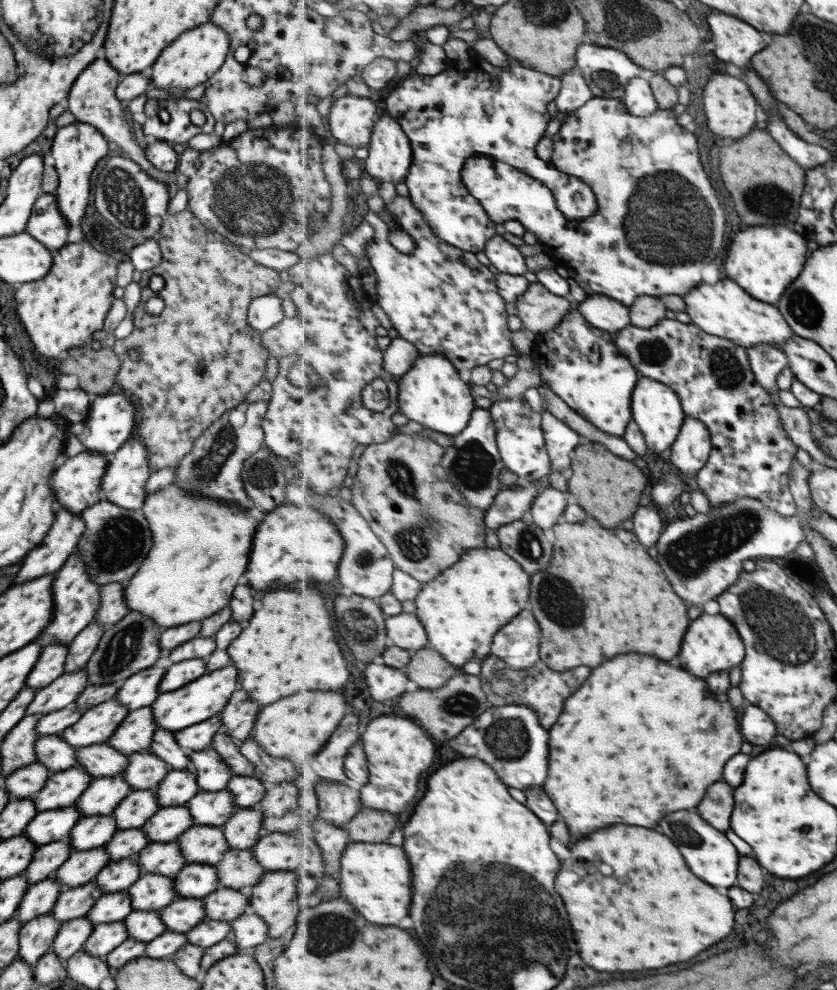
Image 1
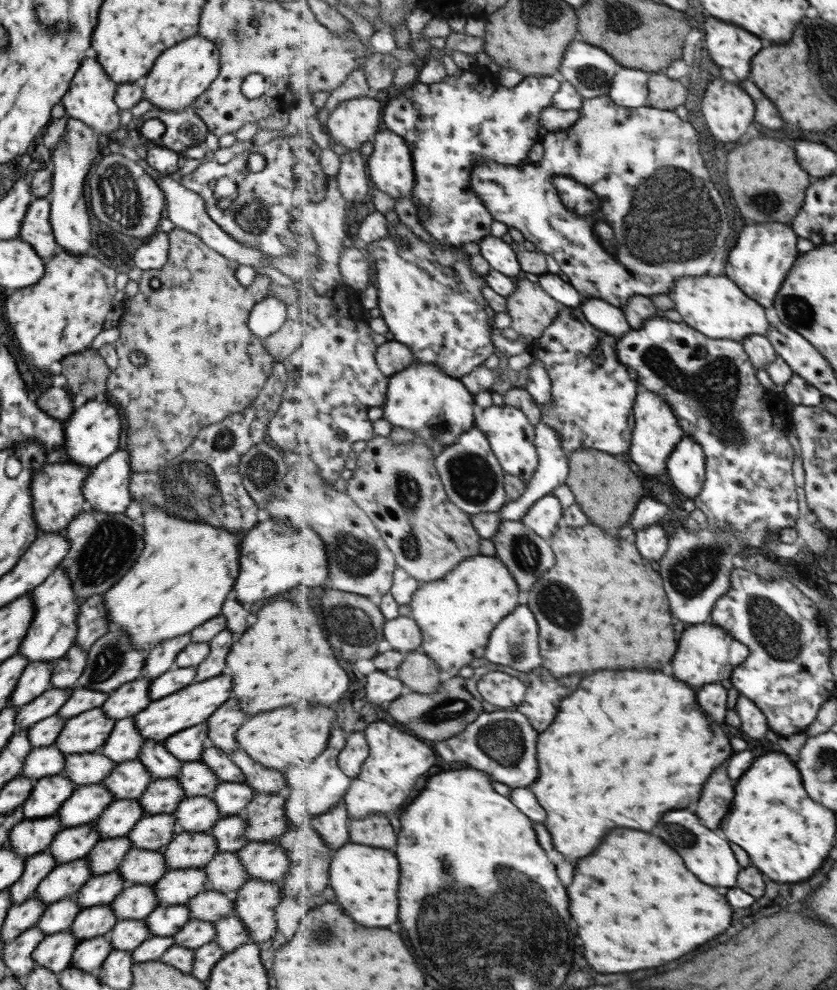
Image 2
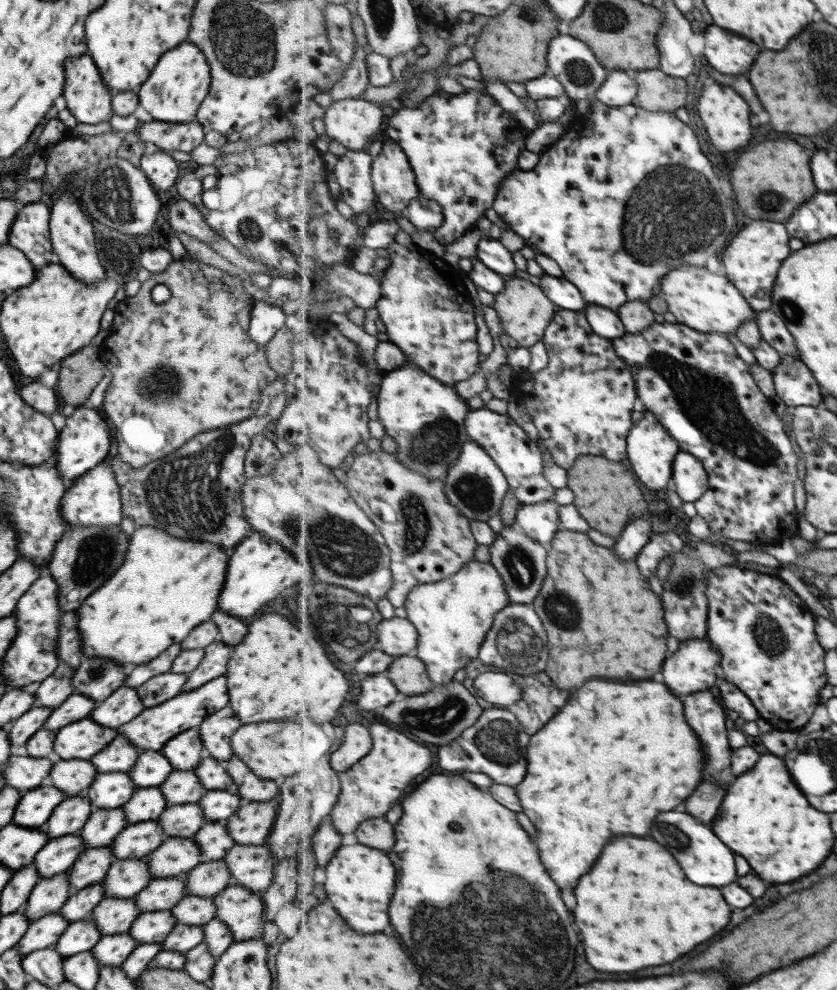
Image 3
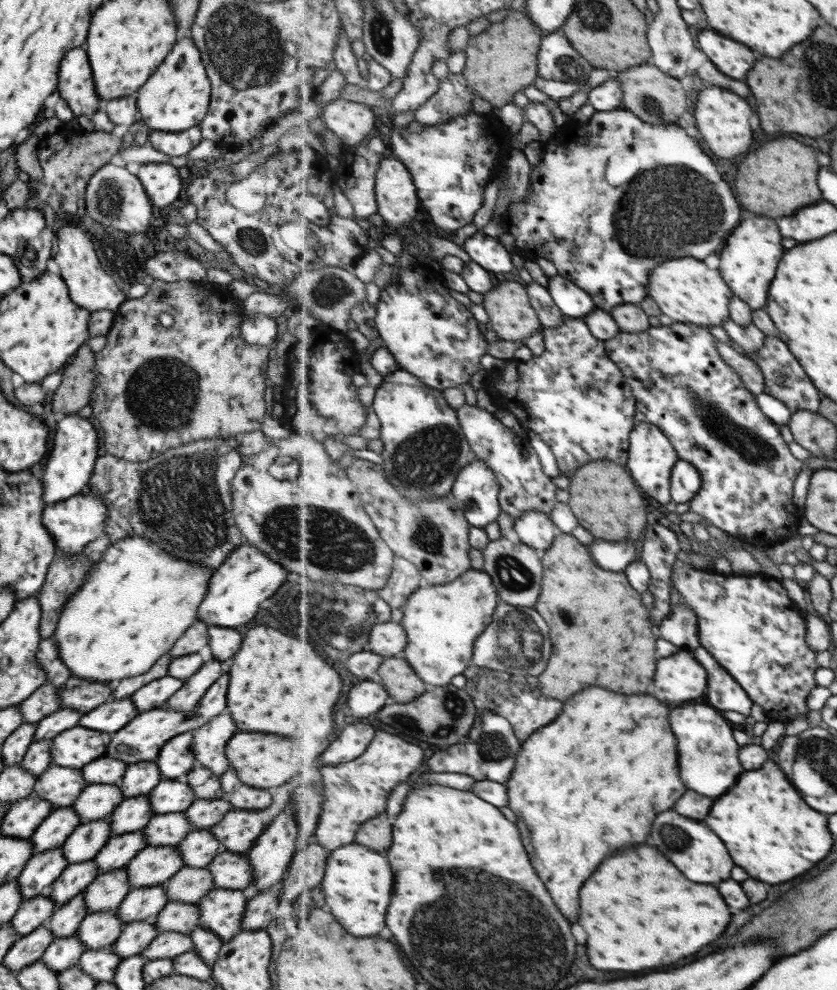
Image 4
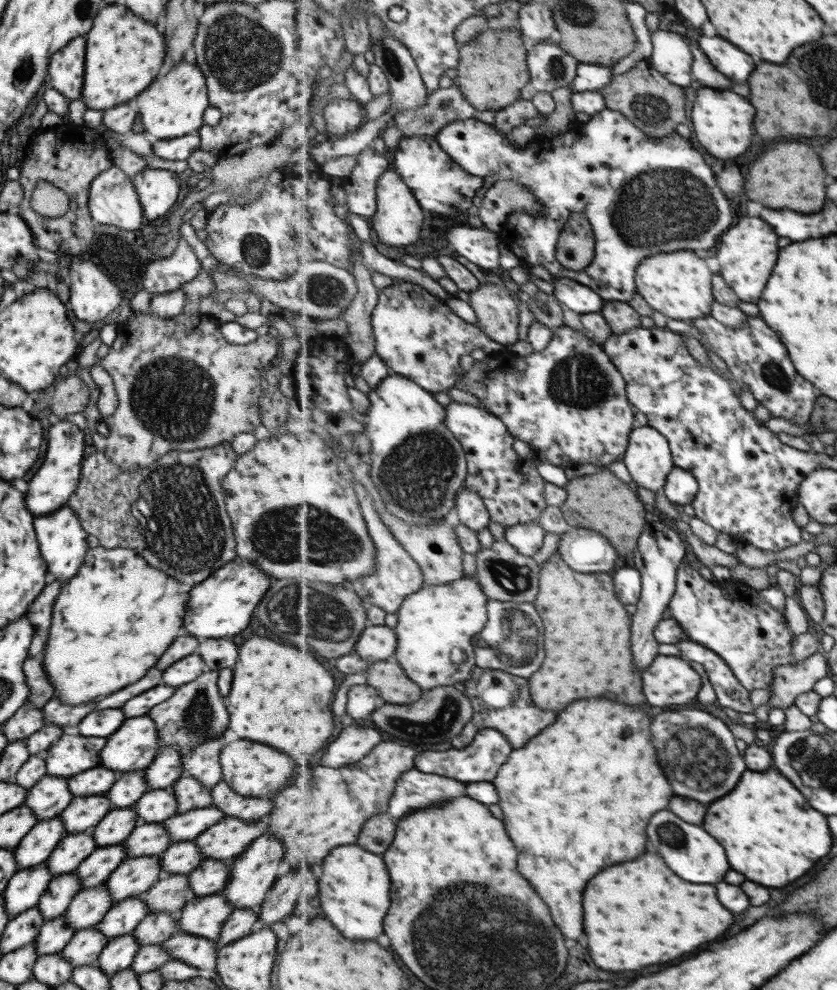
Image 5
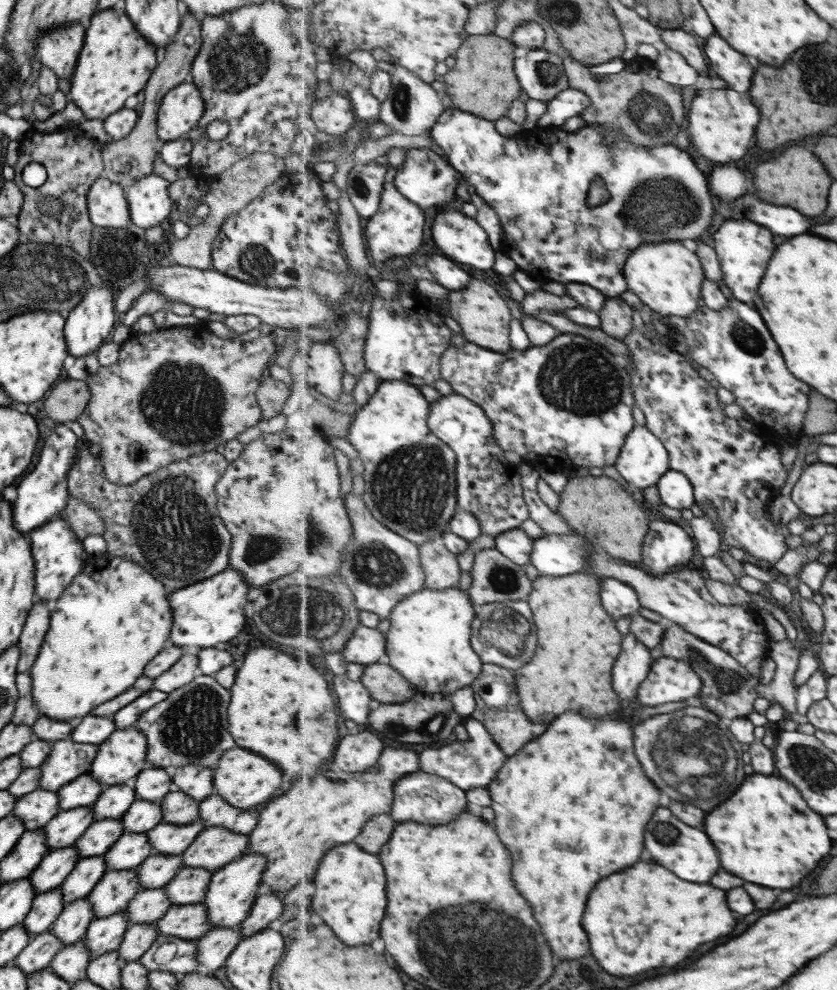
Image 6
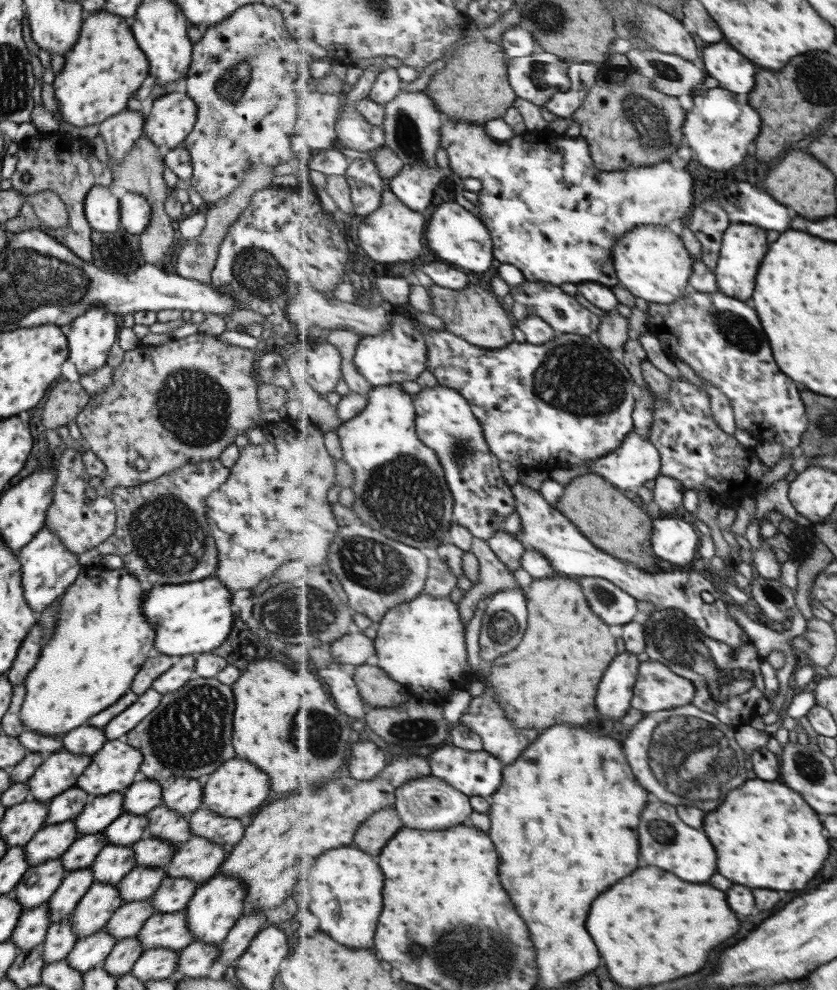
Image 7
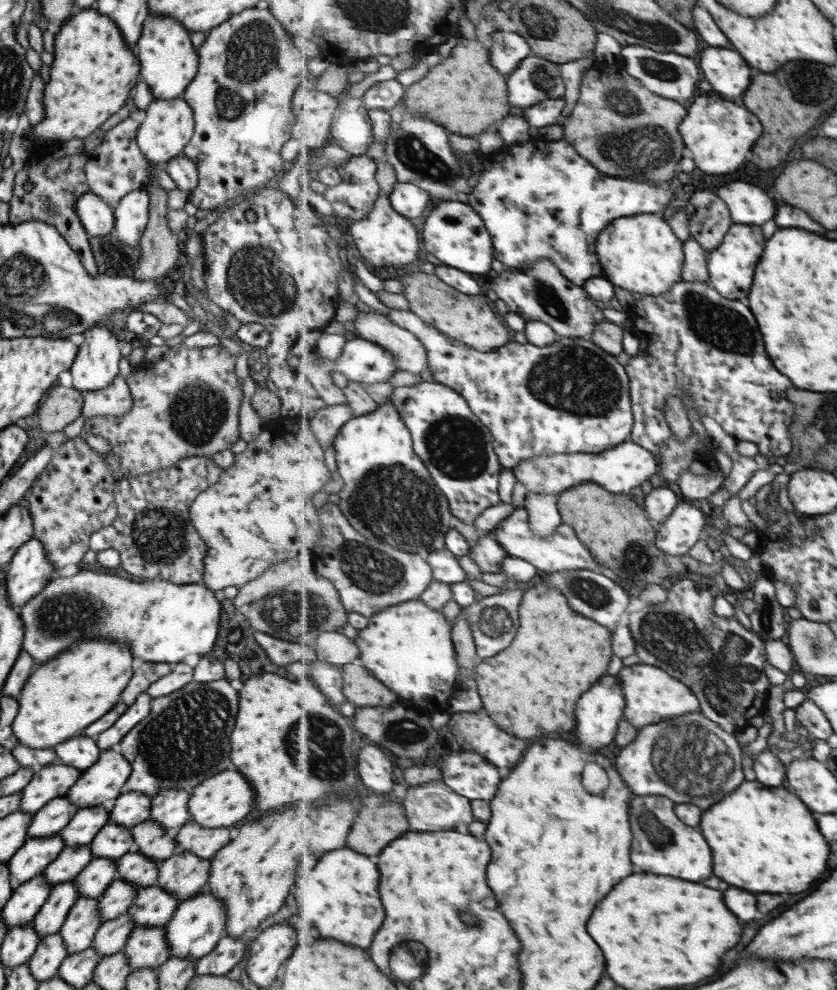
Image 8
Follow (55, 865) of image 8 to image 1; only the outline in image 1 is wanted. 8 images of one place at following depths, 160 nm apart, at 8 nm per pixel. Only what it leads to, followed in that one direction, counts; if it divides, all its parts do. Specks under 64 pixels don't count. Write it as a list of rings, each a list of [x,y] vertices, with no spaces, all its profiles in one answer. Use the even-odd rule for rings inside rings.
[[[188,768],[169,770],[165,778],[155,787],[160,807],[172,807],[185,804],[198,793],[195,773]]]

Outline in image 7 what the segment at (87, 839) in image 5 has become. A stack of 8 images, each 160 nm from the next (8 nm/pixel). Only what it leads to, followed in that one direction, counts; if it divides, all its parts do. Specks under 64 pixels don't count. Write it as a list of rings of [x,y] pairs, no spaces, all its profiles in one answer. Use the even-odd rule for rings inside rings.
[[[59,859],[46,860],[37,866],[28,867],[12,893],[22,912],[47,903],[66,873]]]

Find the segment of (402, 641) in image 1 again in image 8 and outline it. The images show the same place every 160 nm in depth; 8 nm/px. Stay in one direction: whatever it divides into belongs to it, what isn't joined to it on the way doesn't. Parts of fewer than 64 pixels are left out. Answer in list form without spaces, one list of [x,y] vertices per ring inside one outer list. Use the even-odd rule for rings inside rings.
[[[323,632],[314,647],[318,658],[340,667],[355,663],[361,656],[361,650],[355,640],[347,638],[341,632]]]

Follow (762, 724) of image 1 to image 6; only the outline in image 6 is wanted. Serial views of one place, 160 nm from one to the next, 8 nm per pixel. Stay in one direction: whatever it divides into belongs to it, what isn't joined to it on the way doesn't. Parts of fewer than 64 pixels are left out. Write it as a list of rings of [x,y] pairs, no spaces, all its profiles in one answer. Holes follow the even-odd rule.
[[[664,622],[665,635],[662,640],[661,654],[675,660],[689,663],[702,678],[703,687],[700,692],[709,710],[718,713],[724,720],[745,717],[755,712],[755,702],[760,697],[757,688],[761,687],[756,676],[752,676],[739,661],[715,644],[709,644],[683,629],[683,626],[673,622]]]

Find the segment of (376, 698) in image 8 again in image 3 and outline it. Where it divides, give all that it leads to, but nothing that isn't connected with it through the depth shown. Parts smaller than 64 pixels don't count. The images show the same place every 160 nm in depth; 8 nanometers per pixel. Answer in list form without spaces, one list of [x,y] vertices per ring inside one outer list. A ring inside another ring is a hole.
[[[403,655],[397,658],[389,674],[391,674],[391,680],[395,680],[399,692],[407,696],[425,694],[425,692],[431,692],[433,686],[437,686],[435,682],[431,682],[425,662],[415,656]]]

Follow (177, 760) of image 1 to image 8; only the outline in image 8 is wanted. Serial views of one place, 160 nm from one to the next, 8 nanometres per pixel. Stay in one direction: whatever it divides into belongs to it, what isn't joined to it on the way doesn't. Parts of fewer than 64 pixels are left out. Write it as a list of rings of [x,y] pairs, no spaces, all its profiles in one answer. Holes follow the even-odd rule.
[[[102,805],[80,808],[58,832],[65,847],[88,845],[95,833],[108,822],[108,811]]]

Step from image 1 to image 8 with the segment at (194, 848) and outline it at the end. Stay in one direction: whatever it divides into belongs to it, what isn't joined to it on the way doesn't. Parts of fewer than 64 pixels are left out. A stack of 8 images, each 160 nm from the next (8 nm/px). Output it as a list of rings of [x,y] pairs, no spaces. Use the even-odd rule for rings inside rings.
[[[79,896],[75,900],[57,932],[63,939],[68,954],[81,952],[92,946],[95,931],[101,923],[98,912],[97,899]]]

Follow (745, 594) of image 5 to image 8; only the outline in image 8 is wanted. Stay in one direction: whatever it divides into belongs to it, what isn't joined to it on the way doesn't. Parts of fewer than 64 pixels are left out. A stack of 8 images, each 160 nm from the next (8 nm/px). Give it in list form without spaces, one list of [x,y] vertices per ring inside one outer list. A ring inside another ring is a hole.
[[[525,504],[514,509],[513,514],[495,530],[492,530],[497,540],[504,546],[504,549],[511,557],[519,557],[534,564],[539,572],[559,572],[560,570],[595,570],[595,572],[605,572],[605,568],[593,558],[591,550],[583,546],[579,536],[569,524],[561,524],[548,537],[539,536],[530,525],[530,514]]]

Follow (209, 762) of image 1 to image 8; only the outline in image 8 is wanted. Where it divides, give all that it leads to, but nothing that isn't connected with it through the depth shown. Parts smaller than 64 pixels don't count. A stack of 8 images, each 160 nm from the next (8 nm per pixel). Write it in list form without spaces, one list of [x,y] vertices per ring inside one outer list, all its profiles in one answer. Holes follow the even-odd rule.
[[[105,823],[88,844],[93,857],[117,860],[126,852],[136,850],[131,829],[115,823]]]

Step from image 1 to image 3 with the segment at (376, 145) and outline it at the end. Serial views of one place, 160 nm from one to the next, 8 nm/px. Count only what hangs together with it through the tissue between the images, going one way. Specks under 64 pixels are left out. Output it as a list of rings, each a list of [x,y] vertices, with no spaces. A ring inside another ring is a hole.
[[[383,137],[382,141],[382,151],[373,162],[374,190],[385,210],[406,214],[409,204],[422,192],[403,148],[391,137]]]

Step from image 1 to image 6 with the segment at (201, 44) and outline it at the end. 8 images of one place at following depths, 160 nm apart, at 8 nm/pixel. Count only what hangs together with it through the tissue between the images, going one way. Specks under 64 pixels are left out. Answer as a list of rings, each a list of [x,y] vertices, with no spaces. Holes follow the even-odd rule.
[[[188,79],[176,84],[159,101],[155,128],[159,140],[169,142],[186,137],[204,111],[199,89]]]

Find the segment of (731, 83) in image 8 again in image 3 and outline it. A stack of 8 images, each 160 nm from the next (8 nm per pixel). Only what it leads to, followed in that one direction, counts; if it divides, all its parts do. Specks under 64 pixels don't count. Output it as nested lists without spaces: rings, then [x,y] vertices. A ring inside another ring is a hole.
[[[707,26],[705,34],[704,56],[715,69],[725,74],[745,74],[751,70],[759,46],[747,38],[741,38],[725,28]]]

